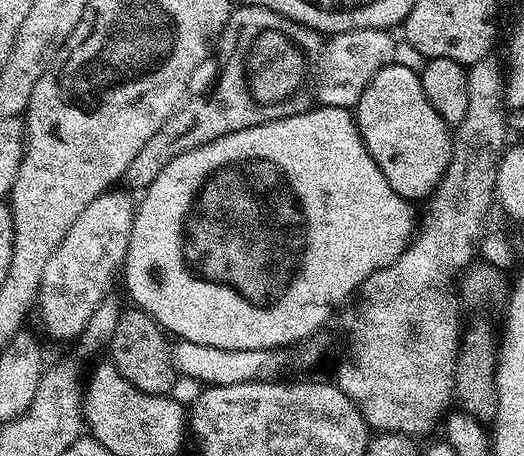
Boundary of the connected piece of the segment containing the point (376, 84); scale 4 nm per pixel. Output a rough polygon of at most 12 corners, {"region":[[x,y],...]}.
{"region":[[383,66],[354,117],[390,188],[427,199],[454,134],[419,73]]}

